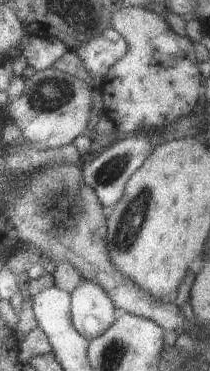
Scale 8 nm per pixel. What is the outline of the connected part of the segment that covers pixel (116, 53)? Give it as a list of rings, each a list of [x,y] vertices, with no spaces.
[[[114,28],[78,47],[77,52],[94,76],[106,78],[113,66],[129,54],[127,40]]]

